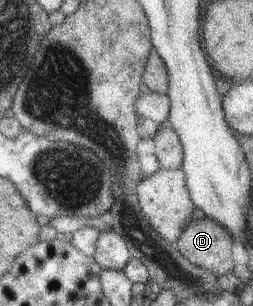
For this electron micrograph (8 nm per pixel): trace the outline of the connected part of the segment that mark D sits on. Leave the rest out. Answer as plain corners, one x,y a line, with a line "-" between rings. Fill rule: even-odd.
205,216
200,219
192,219
177,238
175,245
189,263
206,269
213,275
226,275
227,272
232,271
234,266
232,264
232,242
234,242
233,236
227,233
225,228

